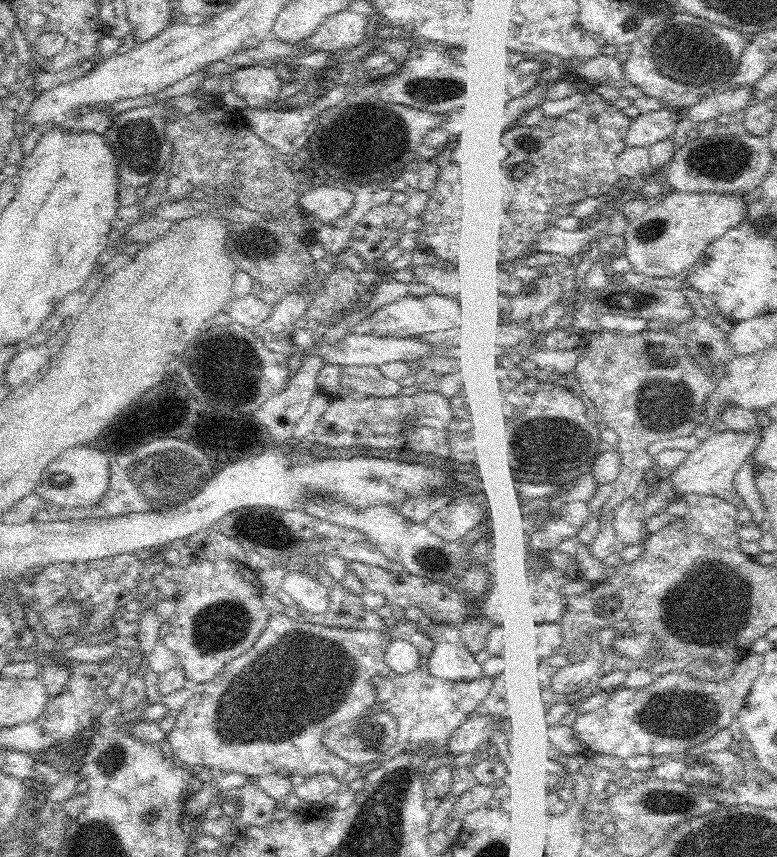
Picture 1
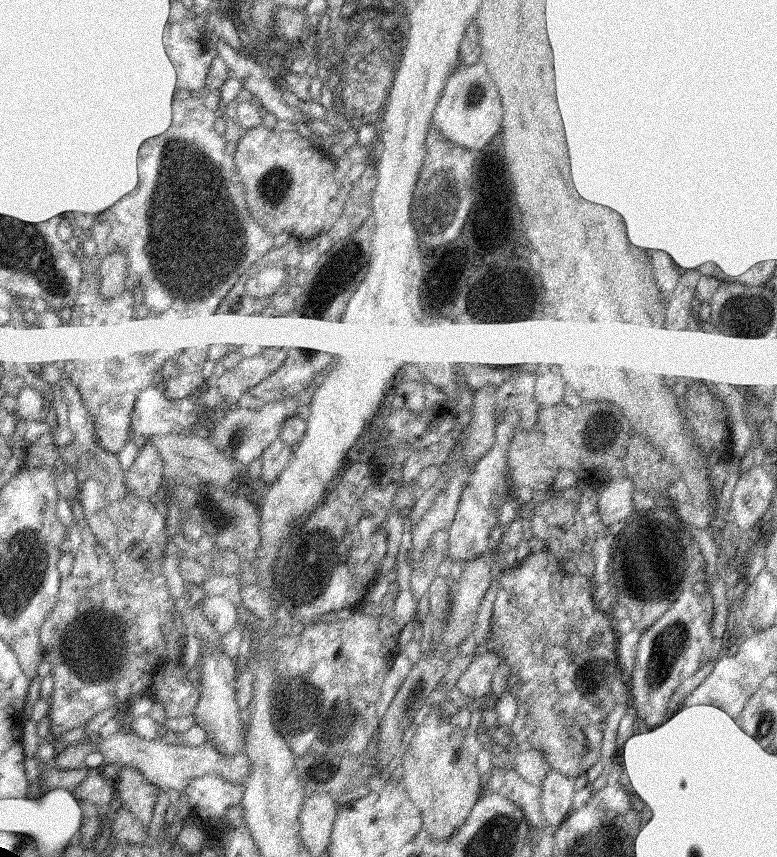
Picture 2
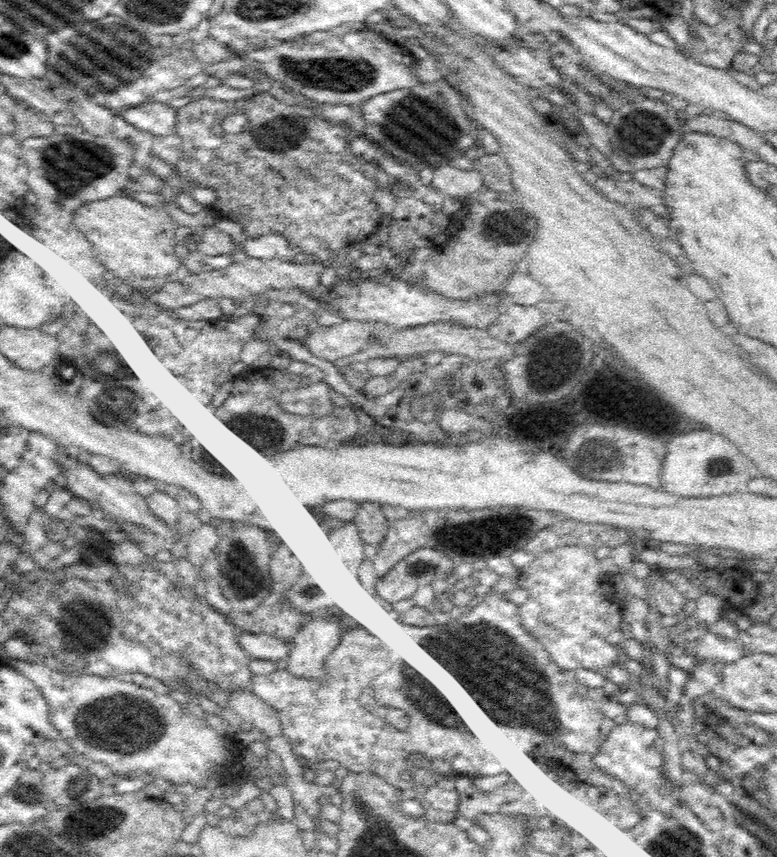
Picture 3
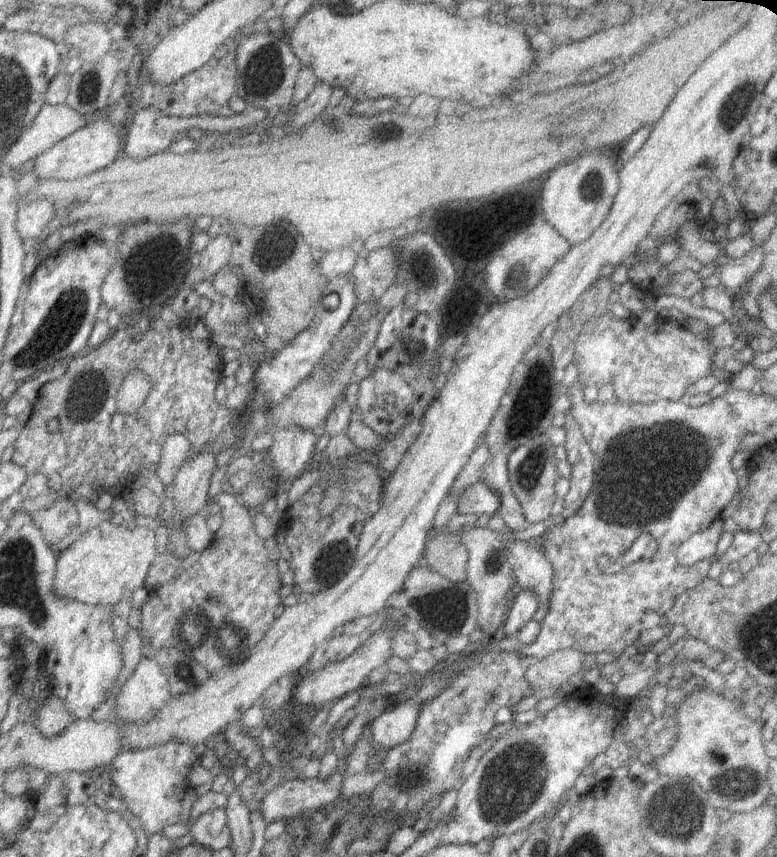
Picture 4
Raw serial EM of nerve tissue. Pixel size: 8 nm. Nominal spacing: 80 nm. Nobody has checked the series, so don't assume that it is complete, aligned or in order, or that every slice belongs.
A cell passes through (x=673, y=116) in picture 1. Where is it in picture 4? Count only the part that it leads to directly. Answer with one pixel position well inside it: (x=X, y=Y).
(x=7, y=476)

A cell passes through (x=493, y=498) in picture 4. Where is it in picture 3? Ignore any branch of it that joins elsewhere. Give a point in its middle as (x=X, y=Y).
(x=372, y=525)

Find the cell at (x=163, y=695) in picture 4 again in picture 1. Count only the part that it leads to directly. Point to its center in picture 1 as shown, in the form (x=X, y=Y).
(x=747, y=337)

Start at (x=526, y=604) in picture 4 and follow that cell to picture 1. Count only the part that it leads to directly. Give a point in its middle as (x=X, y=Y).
(x=540, y=640)

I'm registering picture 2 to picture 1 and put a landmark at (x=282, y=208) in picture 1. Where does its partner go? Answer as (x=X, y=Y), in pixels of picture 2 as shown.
(x=624, y=464)

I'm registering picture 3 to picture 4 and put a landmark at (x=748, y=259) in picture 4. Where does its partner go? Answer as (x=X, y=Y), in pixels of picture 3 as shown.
(x=726, y=645)

